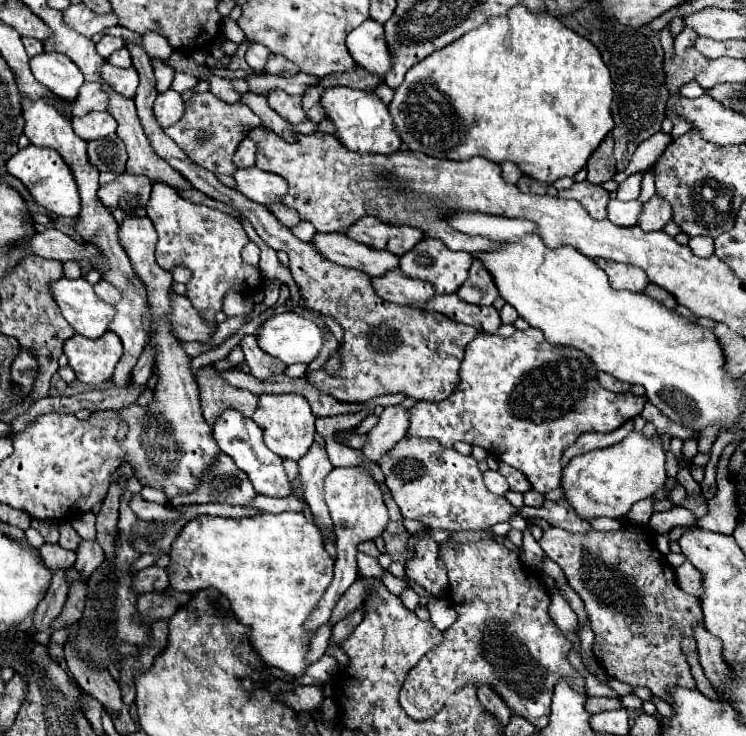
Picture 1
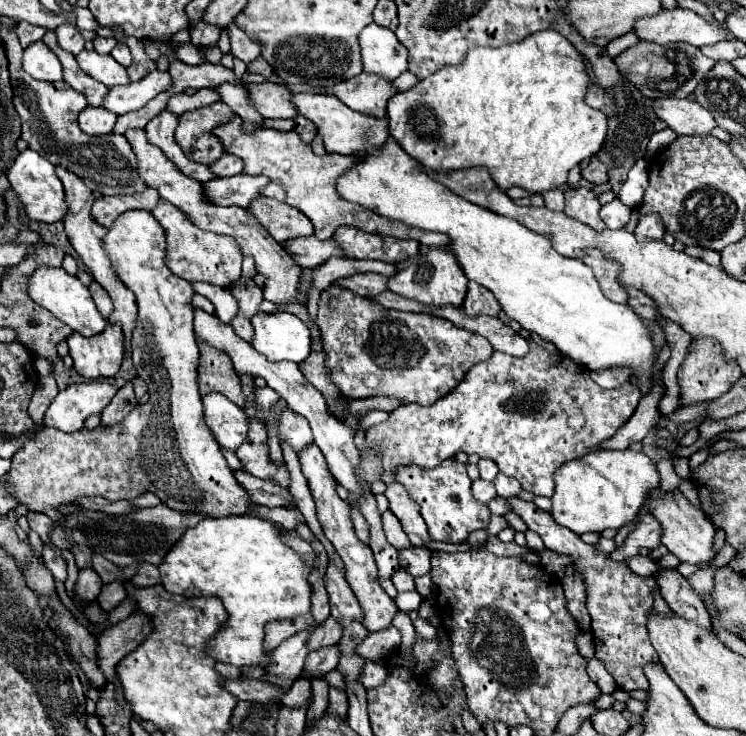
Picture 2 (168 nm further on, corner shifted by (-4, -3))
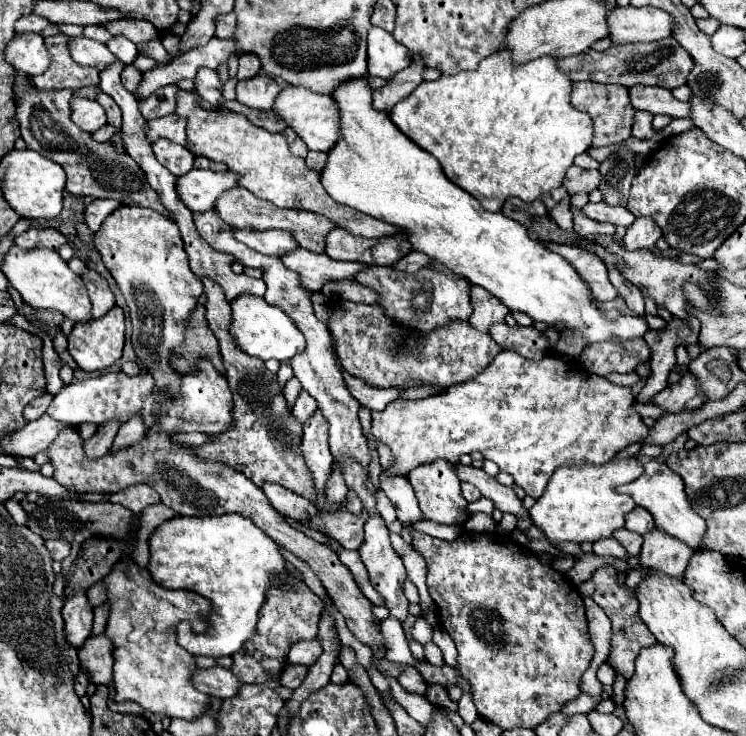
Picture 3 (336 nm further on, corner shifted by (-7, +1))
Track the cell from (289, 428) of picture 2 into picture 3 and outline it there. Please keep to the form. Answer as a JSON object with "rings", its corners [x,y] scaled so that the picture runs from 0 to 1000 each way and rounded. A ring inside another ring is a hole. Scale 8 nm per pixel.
{"rings":[[[403,530],[395,543],[395,568],[403,573],[412,573],[412,568],[420,563],[420,557],[425,557],[425,546],[409,530]]]}

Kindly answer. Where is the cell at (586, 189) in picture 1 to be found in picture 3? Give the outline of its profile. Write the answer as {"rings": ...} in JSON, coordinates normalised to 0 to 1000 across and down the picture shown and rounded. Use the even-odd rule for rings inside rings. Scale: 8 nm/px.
{"rings":[[[768,285],[768,304],[771,304],[771,315],[784,326],[798,326],[800,321],[819,321],[824,315],[822,304],[808,304],[808,302],[784,296],[779,285]]]}

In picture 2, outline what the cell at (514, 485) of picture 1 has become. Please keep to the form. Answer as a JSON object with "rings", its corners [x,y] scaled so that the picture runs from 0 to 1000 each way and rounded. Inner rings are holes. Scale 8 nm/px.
{"rings":[[[668,644],[665,652],[662,652],[662,658],[665,658],[668,671],[676,674],[676,677],[692,677],[700,668],[700,658],[694,652],[678,647],[678,644]]]}

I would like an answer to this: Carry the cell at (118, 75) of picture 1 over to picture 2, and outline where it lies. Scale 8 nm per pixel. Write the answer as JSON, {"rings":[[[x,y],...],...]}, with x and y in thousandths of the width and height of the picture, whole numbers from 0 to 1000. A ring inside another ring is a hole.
{"rings":[[[110,68],[110,73],[105,73],[102,82],[105,82],[105,90],[115,101],[121,101],[126,109],[137,111],[145,120],[158,117],[158,114],[174,114],[174,103],[172,103],[169,92],[161,90],[147,73],[137,76],[131,71]]]}

